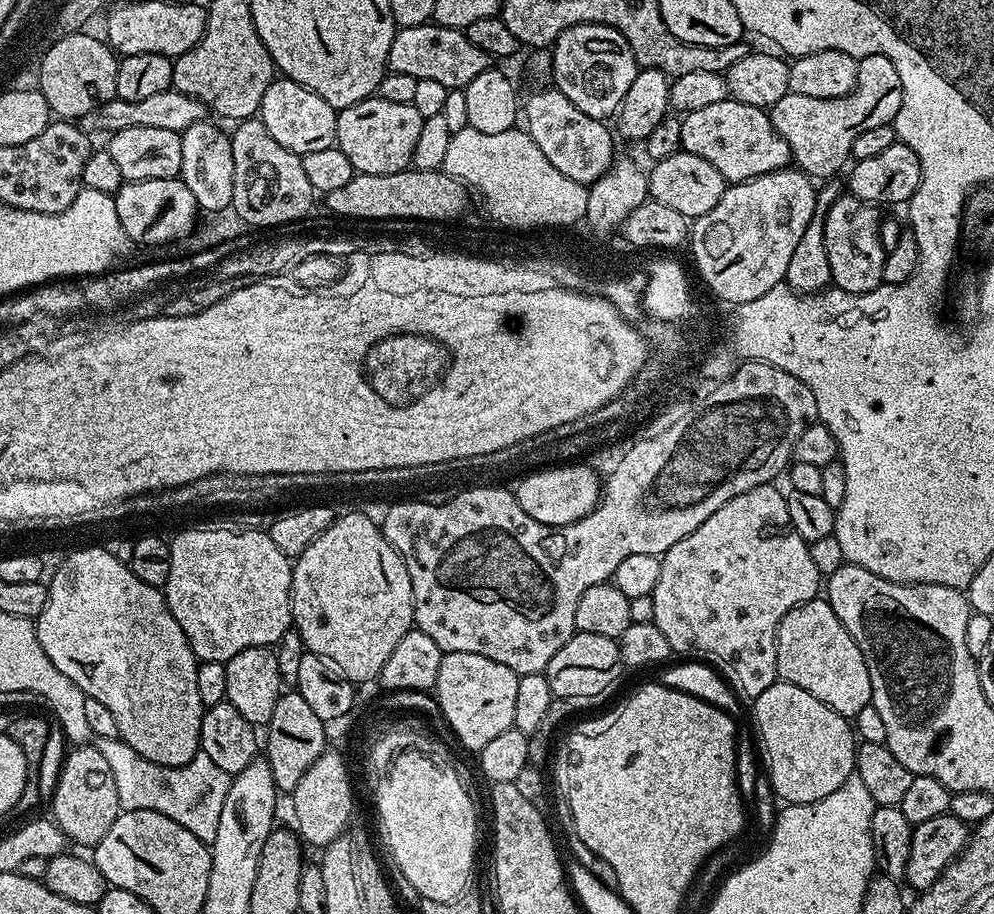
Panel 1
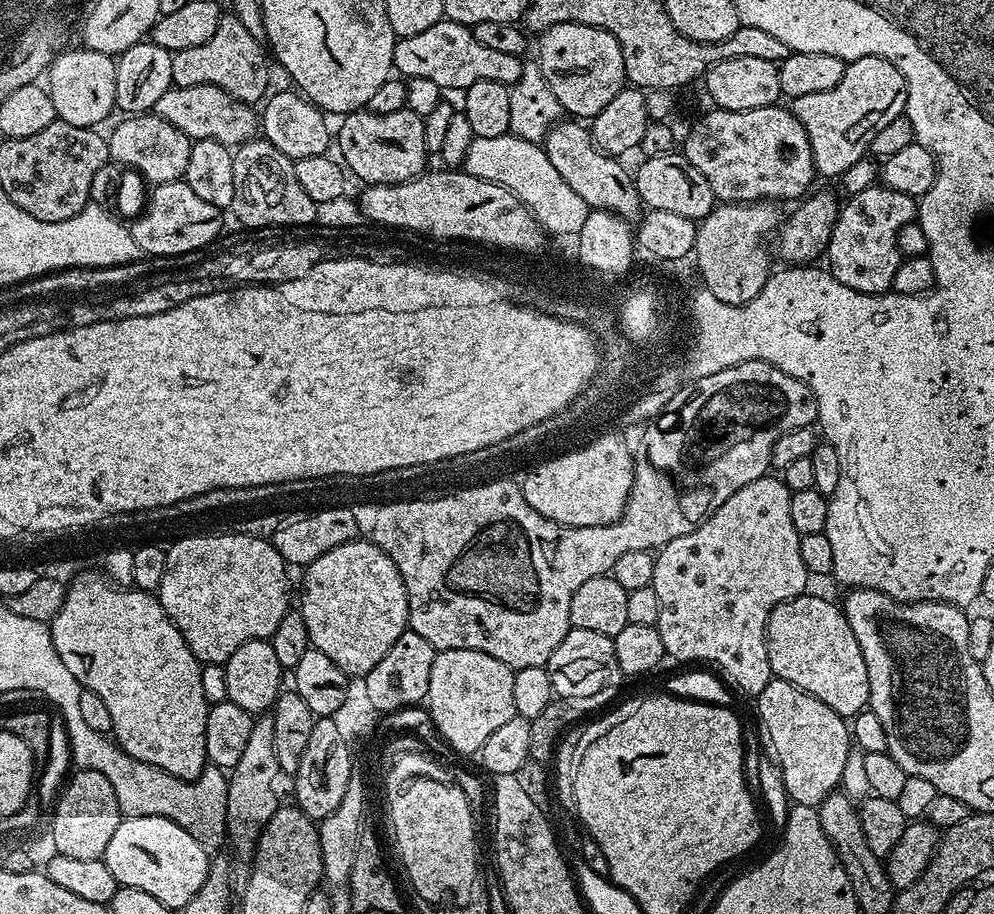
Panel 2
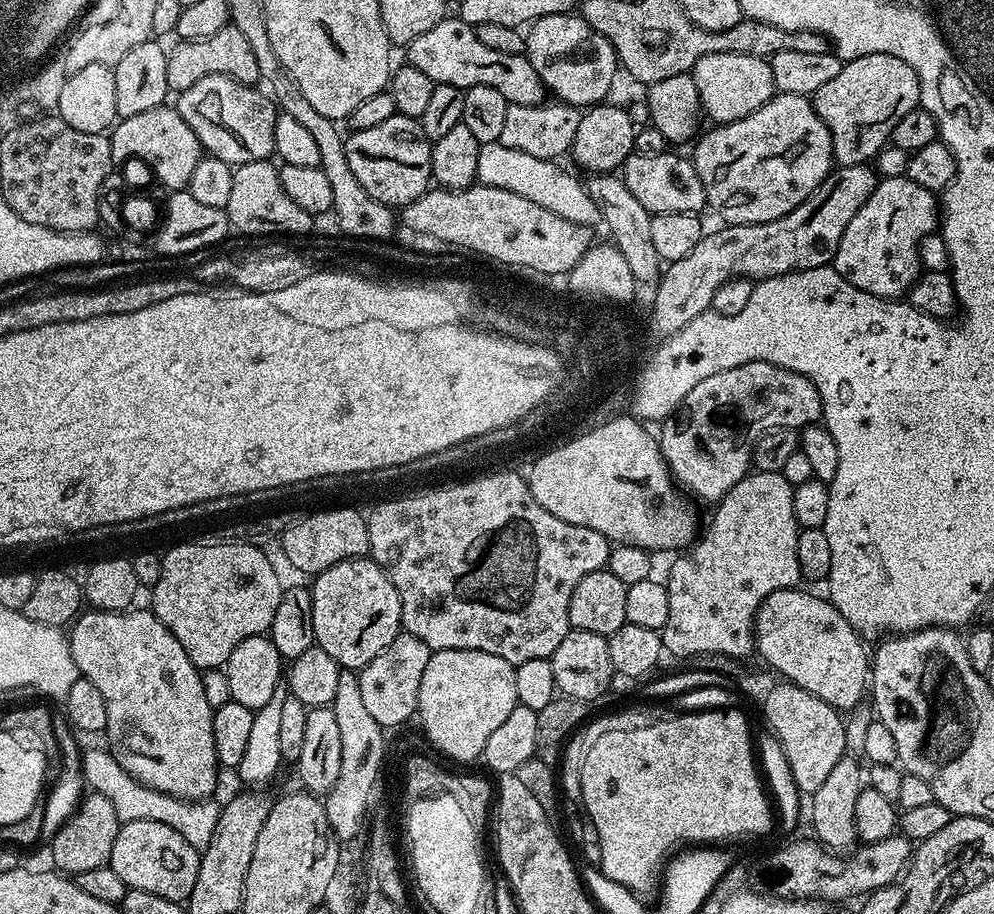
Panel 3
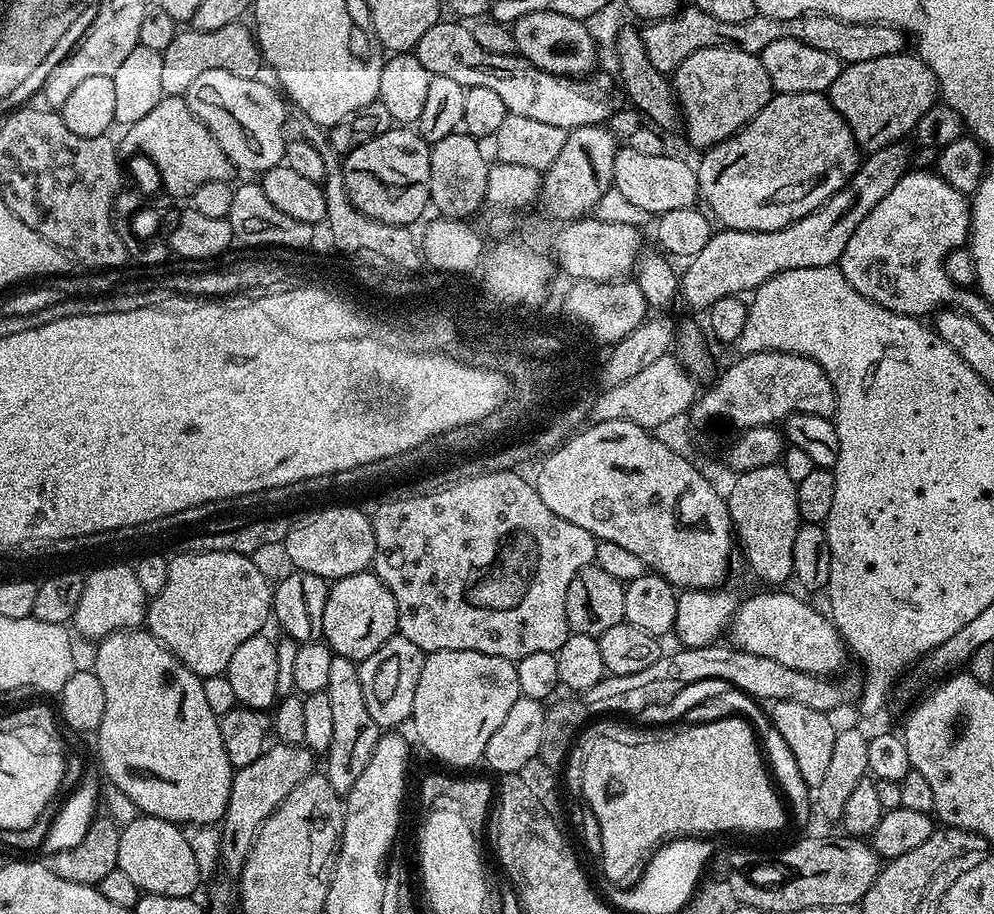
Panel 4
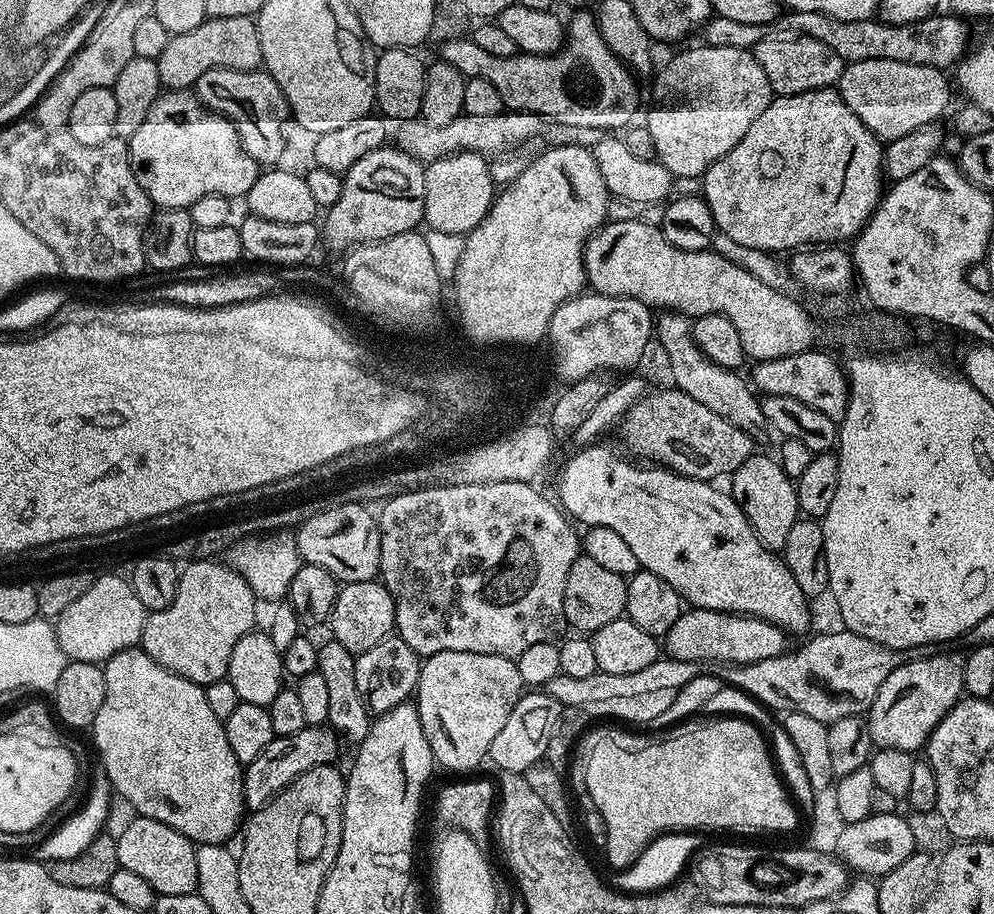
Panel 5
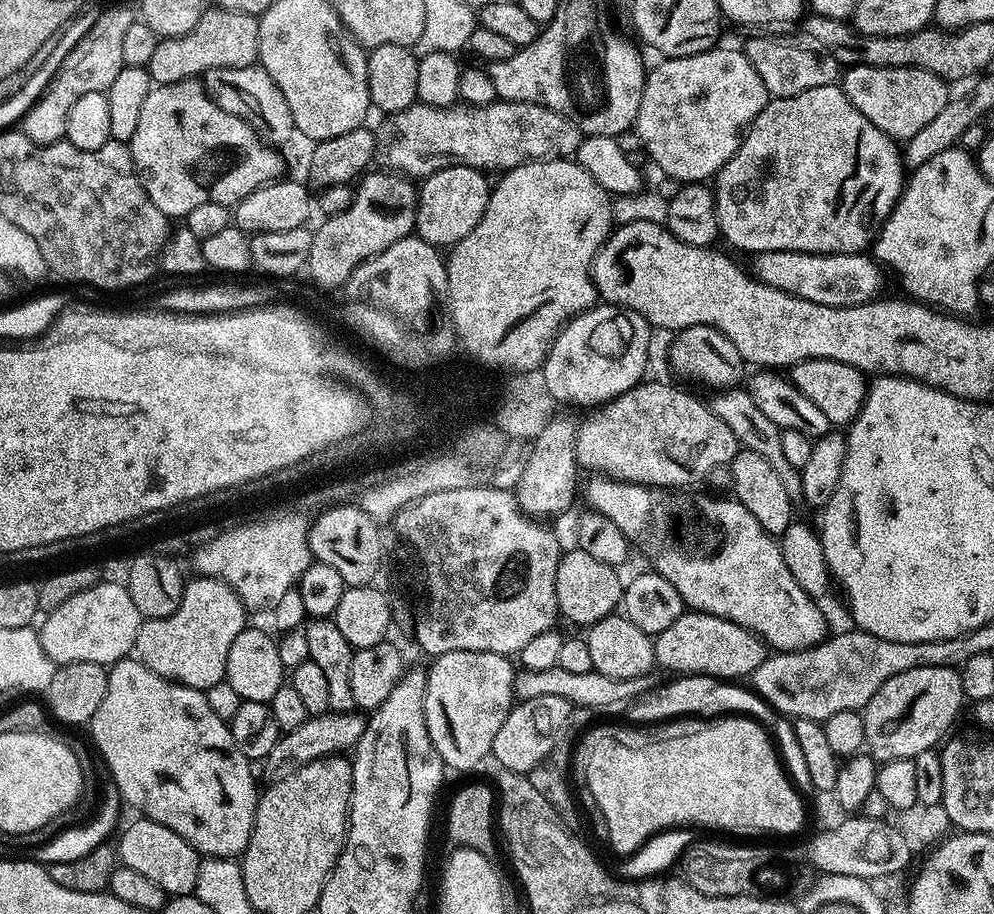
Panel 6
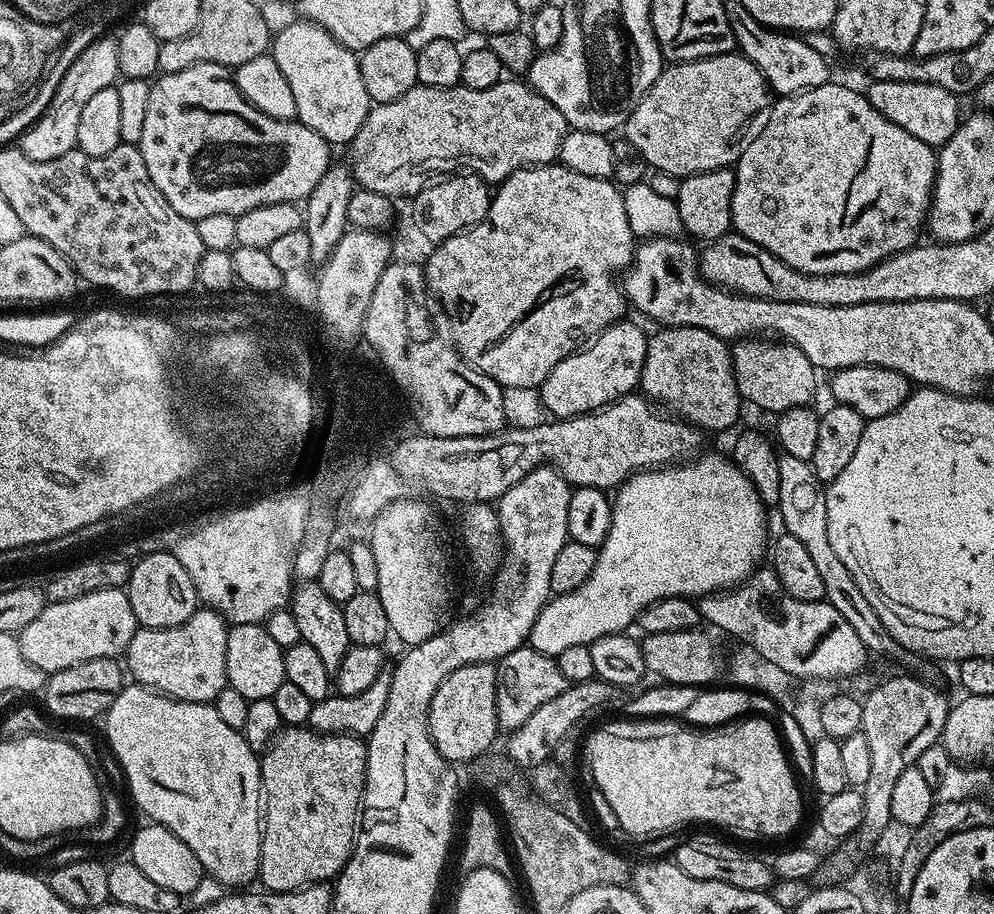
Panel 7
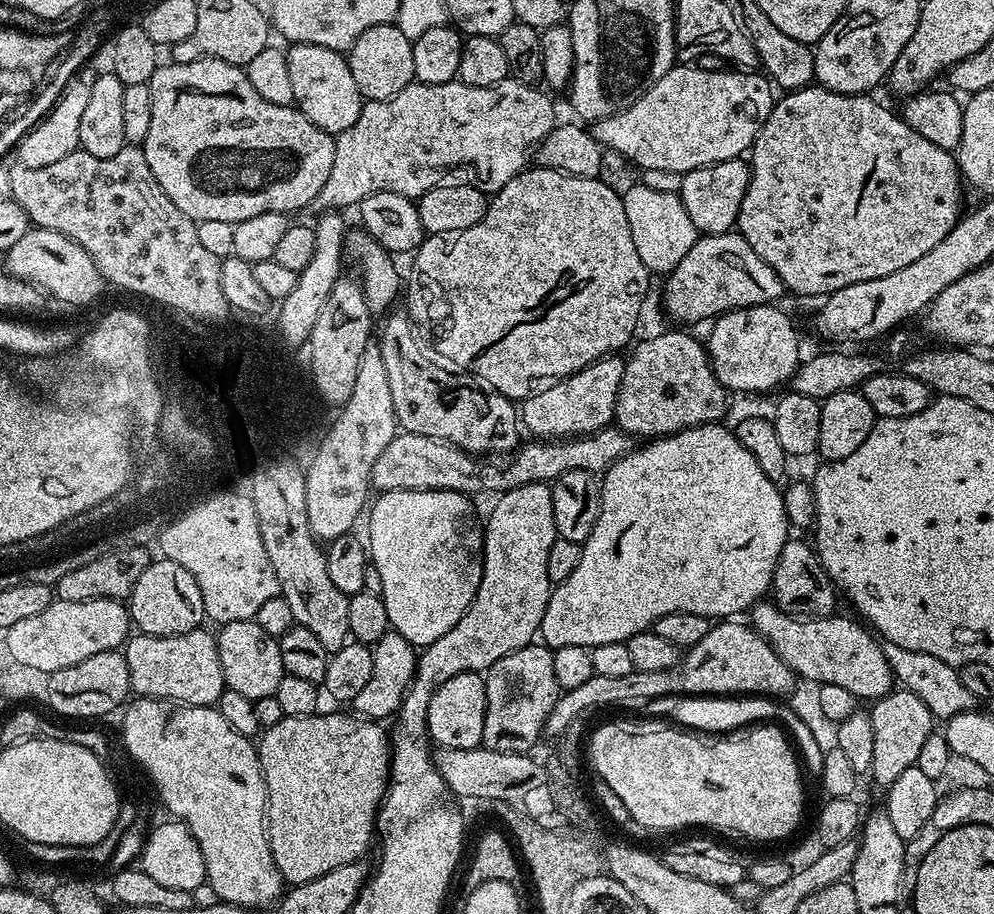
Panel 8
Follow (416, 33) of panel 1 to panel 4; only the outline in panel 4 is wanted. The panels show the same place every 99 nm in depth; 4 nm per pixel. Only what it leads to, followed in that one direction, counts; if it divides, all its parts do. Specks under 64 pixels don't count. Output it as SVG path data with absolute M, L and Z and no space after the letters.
M452 18L441 19L439 24L430 26L430 30L426 30L422 38L418 38L414 49L418 62L426 66L431 76L450 78L464 89L487 86L498 93L498 98L502 98L509 113L567 130L587 124L604 124L618 109L618 84L608 73L596 70L577 78L543 72L519 54L507 56L482 50L482 46L474 42L474 34L467 23L448 19Z

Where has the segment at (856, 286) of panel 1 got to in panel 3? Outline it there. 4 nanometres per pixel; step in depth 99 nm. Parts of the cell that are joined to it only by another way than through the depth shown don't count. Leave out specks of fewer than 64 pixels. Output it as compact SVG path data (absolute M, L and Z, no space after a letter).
M907 175L883 178L874 194L862 202L862 210L850 218L838 250L834 267L850 286L866 294L900 298L907 293L922 271L919 244L935 233L942 220L942 208L937 193L918 186Z

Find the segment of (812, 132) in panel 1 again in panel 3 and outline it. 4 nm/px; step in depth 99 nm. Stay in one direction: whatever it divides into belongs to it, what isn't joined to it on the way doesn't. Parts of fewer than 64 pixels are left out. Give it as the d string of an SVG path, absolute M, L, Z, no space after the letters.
M866 54L841 63L838 75L811 97L812 108L830 130L832 159L837 165L875 161L891 141L894 126L920 102L918 74L894 54Z

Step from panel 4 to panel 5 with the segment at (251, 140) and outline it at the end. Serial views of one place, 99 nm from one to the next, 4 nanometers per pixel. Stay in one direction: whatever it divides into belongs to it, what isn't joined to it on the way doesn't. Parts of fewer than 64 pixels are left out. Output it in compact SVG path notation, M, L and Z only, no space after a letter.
M229 68L206 70L206 74L202 74L202 78L198 78L198 82L194 85L194 95L205 108L219 112L236 127L236 133L240 135L240 141L246 150L246 154L250 158L254 158L257 164L261 166L278 165L283 150L281 125L290 116L290 113L278 82L274 82L274 78L268 75L267 71L243 72L242 70L230 70Z

